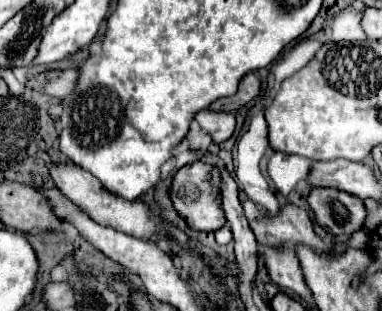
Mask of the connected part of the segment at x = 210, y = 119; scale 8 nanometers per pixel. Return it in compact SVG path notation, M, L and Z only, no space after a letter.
M202 110L194 116L194 120L198 122L198 126L210 134L212 142L220 144L224 140L228 140L236 128L236 118L234 114L218 114L212 110Z

